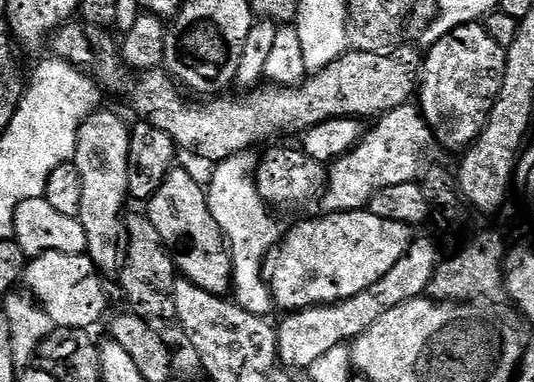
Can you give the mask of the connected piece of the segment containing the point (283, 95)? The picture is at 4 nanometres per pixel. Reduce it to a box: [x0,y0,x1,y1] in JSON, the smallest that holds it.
[53,21,420,165]

